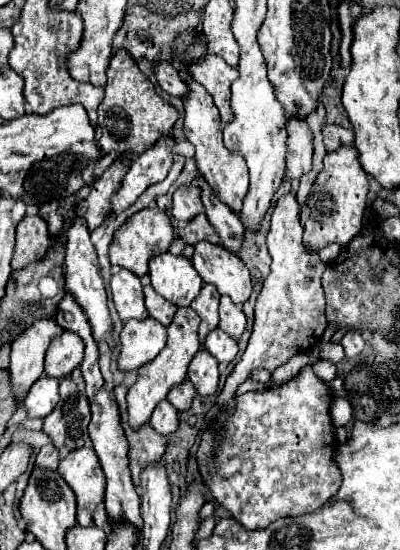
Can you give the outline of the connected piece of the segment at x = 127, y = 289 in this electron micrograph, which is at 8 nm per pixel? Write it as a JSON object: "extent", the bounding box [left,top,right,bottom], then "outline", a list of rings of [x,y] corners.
{"extent":[111,270,149,322],"outline":[[[119,270],[117,274],[113,274],[111,292],[113,292],[113,304],[123,322],[145,320],[149,316],[145,310],[145,302],[143,302],[141,280],[133,272]]]}

